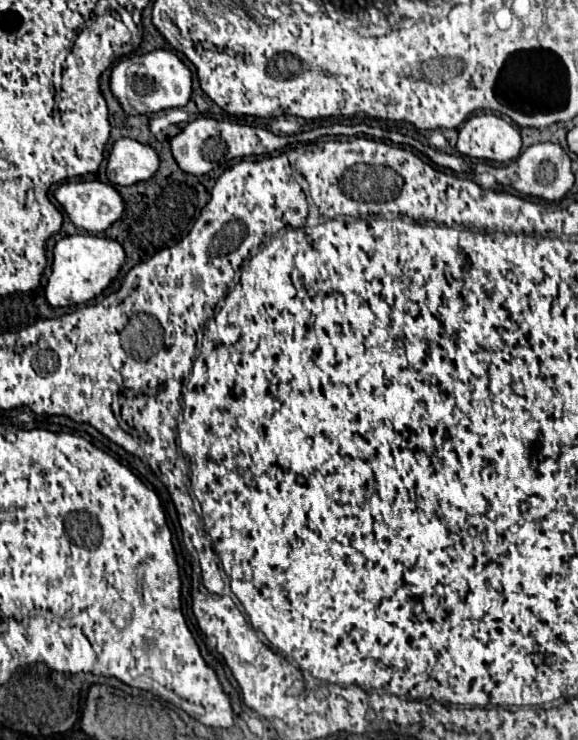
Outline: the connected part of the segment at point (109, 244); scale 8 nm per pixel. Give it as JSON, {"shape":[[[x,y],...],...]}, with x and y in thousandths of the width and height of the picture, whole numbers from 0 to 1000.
{"shape":[[[119,318],[95,331],[92,369],[85,374],[78,401],[92,415],[140,412],[171,401],[202,374],[216,355],[216,336],[206,326],[168,318]]]}

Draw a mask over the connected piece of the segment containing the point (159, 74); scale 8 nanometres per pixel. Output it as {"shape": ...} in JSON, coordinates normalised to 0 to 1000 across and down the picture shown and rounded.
{"shape":[[[275,66],[254,74],[230,74],[209,80],[192,99],[192,123],[223,155],[272,153],[296,145],[320,145],[330,136],[334,101],[303,69]]]}

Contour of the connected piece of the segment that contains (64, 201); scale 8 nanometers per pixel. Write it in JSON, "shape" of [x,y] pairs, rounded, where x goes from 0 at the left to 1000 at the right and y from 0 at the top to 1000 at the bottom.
{"shape":[[[123,245],[109,247],[95,258],[95,269],[112,280],[119,296],[130,301],[130,307],[147,309],[154,315],[182,312],[192,307],[209,291],[216,288],[216,272],[206,264],[206,258],[192,247],[175,247],[175,245]]]}

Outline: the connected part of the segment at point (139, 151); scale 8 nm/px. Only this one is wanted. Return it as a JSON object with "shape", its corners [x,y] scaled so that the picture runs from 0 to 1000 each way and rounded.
{"shape":[[[213,185],[199,191],[189,207],[185,239],[196,250],[230,250],[265,239],[275,220],[275,209],[261,196]]]}

